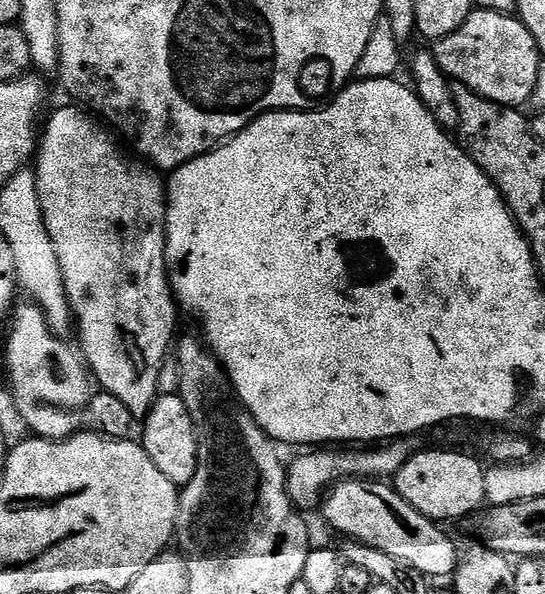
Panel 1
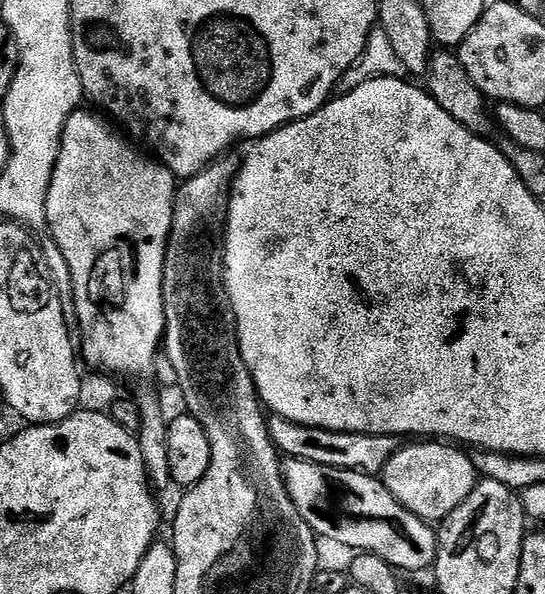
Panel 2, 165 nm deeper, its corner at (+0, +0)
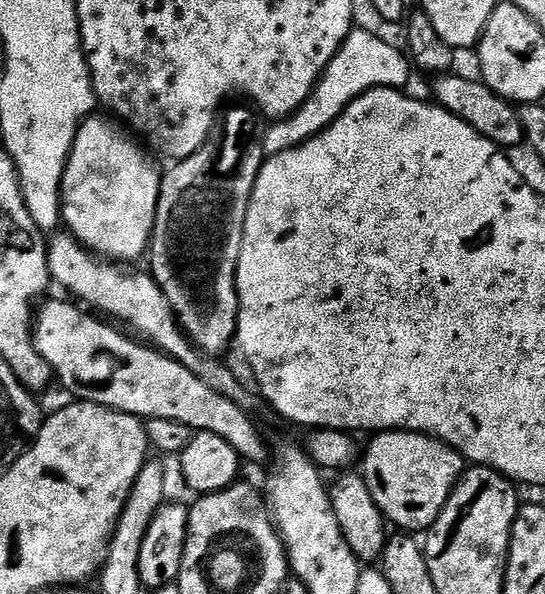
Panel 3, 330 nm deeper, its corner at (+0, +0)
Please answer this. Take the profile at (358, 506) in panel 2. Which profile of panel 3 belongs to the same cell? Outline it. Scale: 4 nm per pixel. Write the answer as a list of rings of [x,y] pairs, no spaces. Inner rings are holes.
[[[45,299],[35,309],[32,338],[36,341],[36,348],[40,351],[41,358],[51,366],[55,379],[61,380],[76,395],[73,397],[77,401],[101,404],[112,408],[115,412],[139,416],[145,421],[170,418],[174,422],[182,422],[190,426],[196,432],[209,432],[218,434],[218,438],[226,438],[226,442],[230,442],[230,446],[234,446],[234,450],[240,455],[241,461],[248,463],[249,460],[252,464],[264,464],[268,460],[269,463],[270,448],[268,452],[268,444],[260,437],[255,422],[251,420],[253,417],[234,402],[230,402],[230,398],[218,394],[218,390],[210,390],[210,386],[206,386],[202,378],[186,370],[186,366],[179,364],[173,356],[165,356],[163,352],[131,335],[123,336],[119,332],[121,331],[119,327],[105,322],[99,315],[85,310],[79,303],[67,304],[64,300],[47,300]]]

